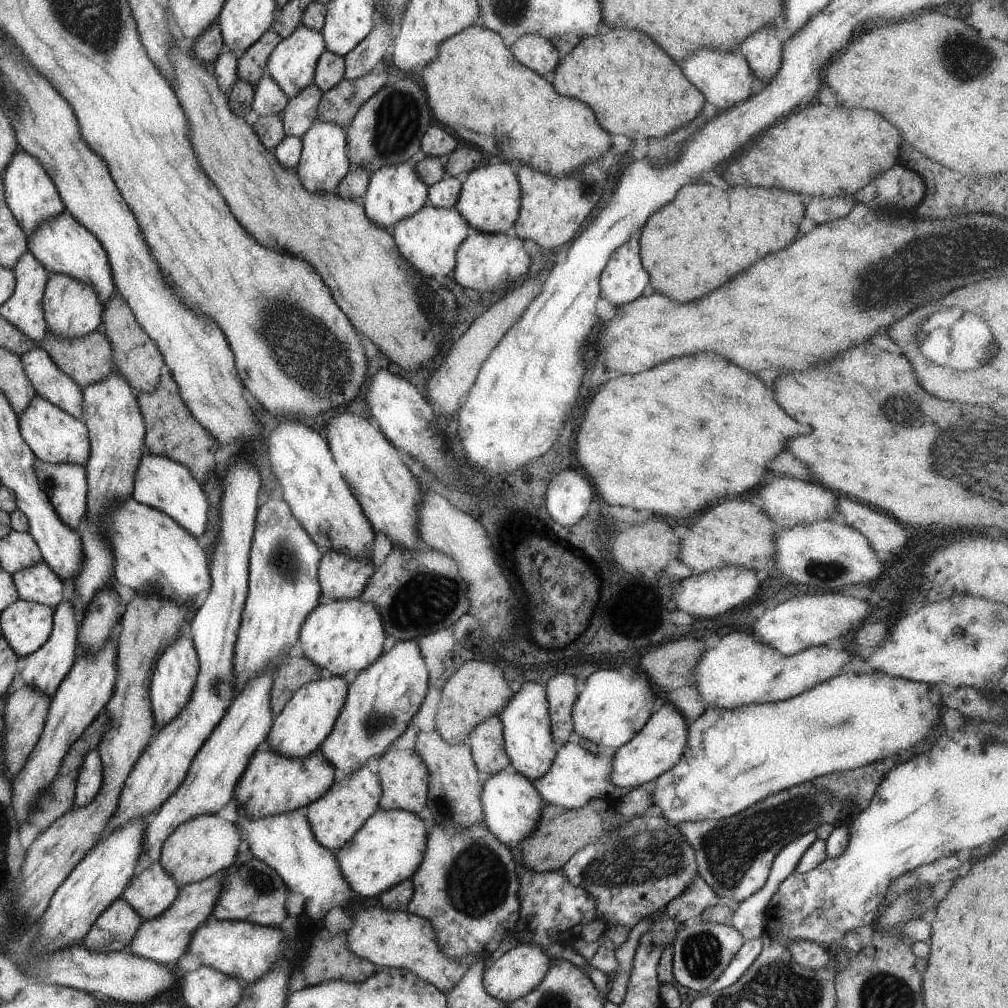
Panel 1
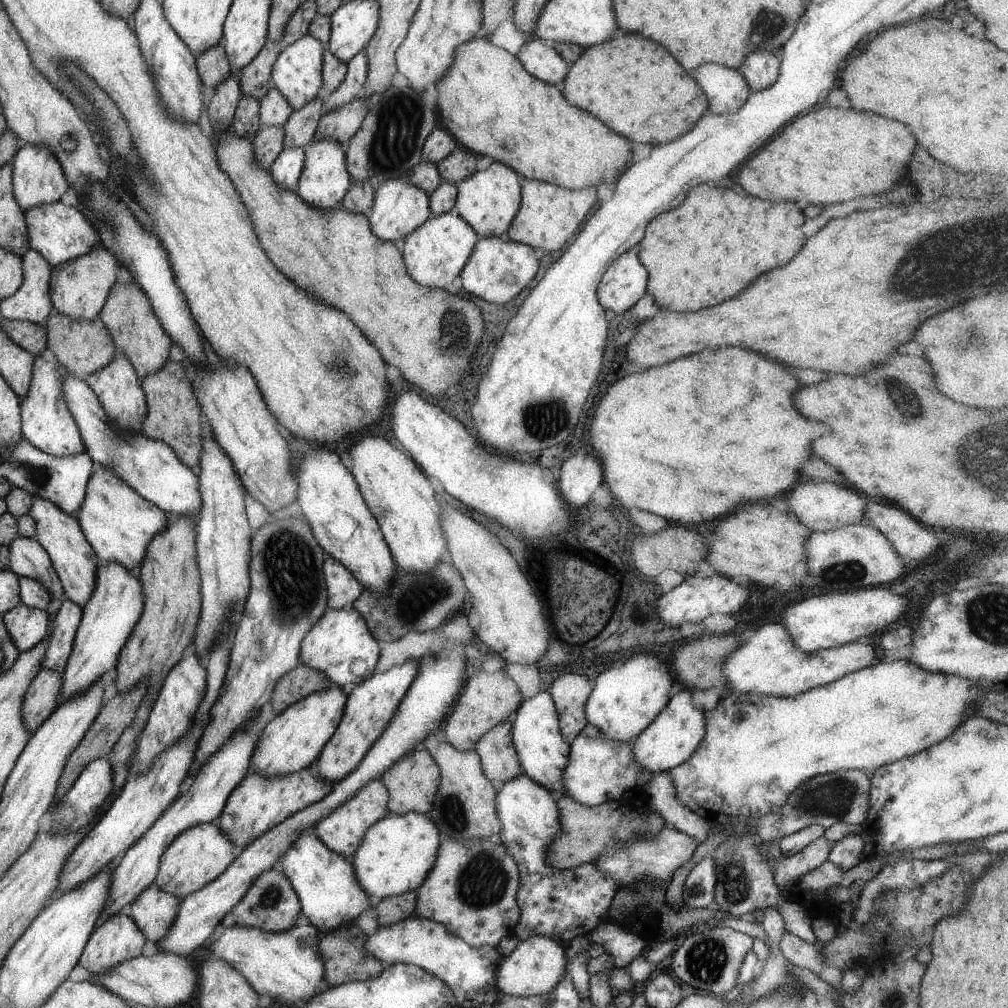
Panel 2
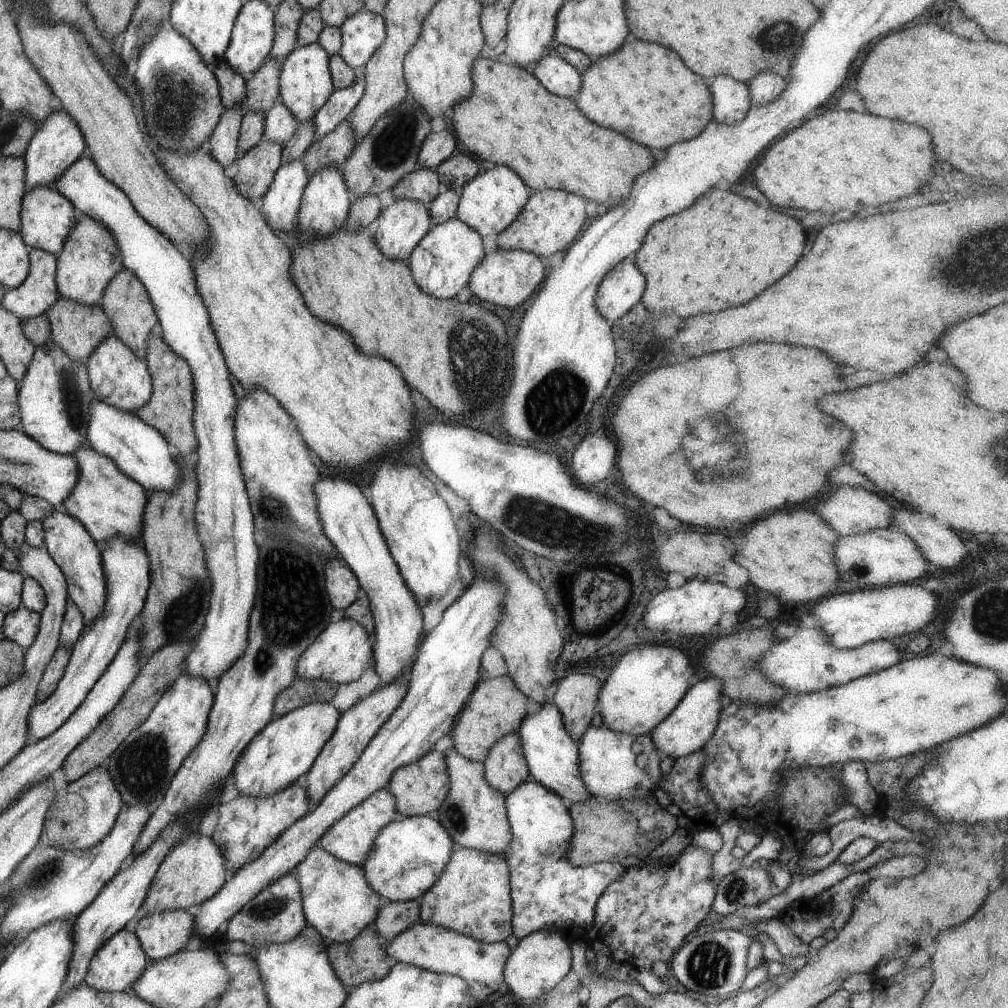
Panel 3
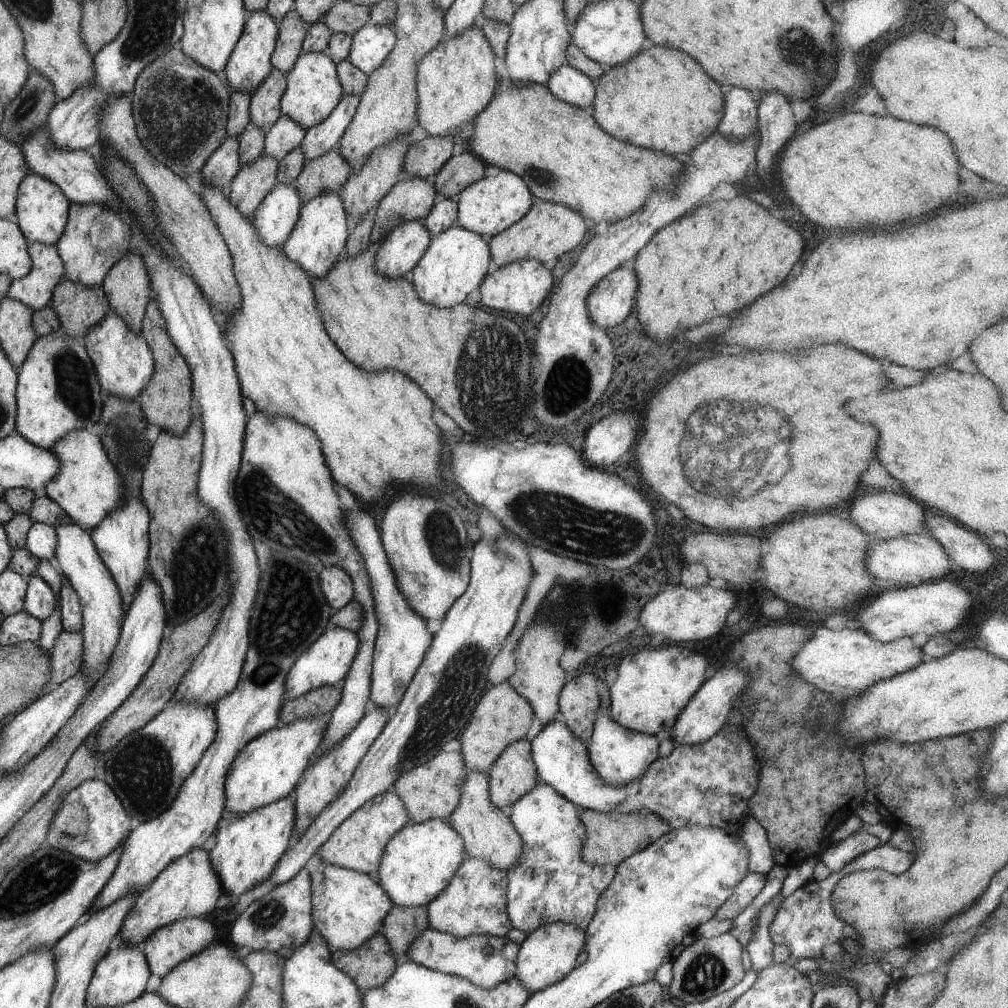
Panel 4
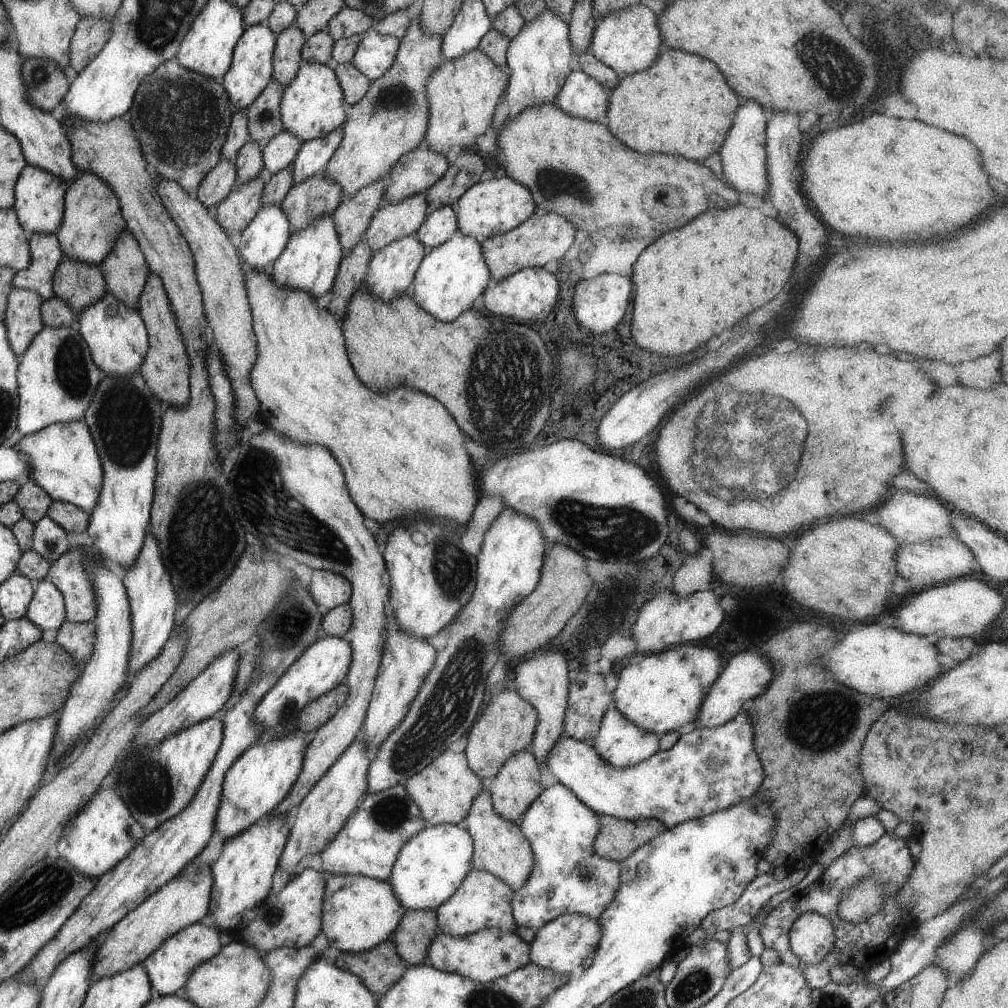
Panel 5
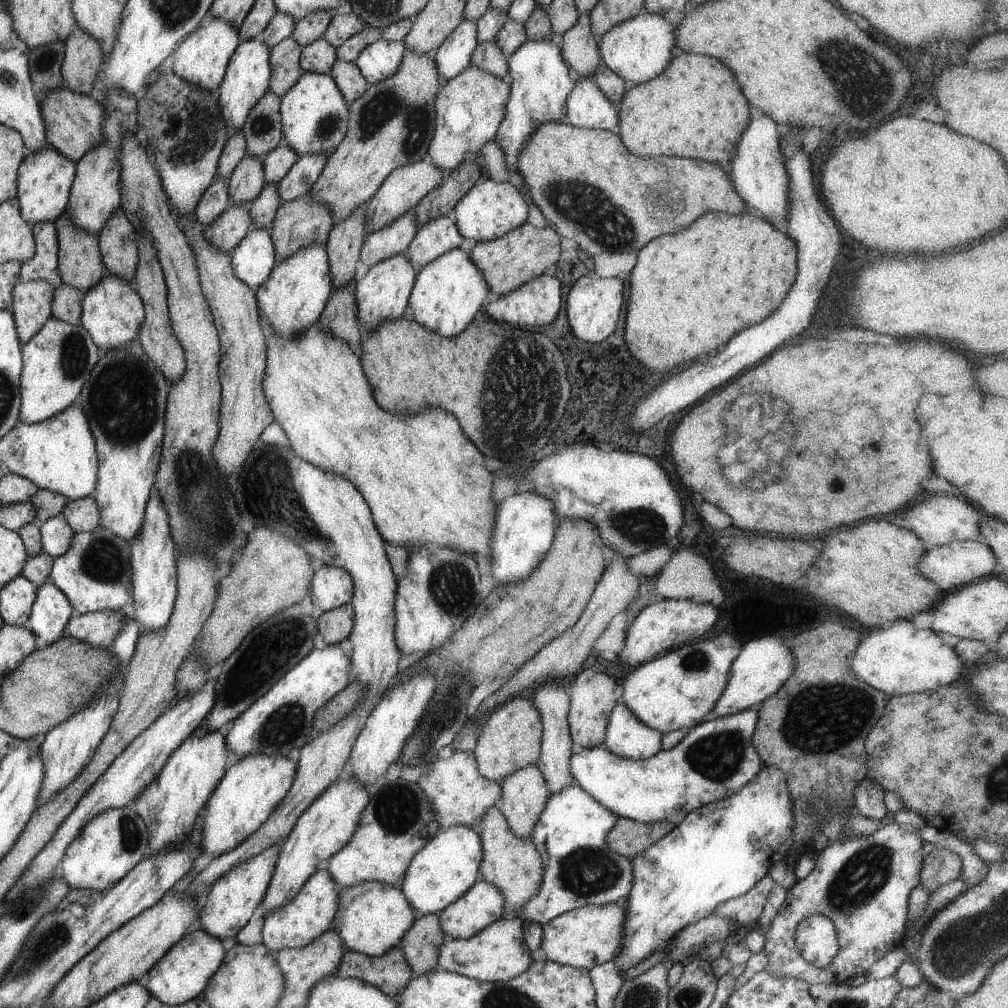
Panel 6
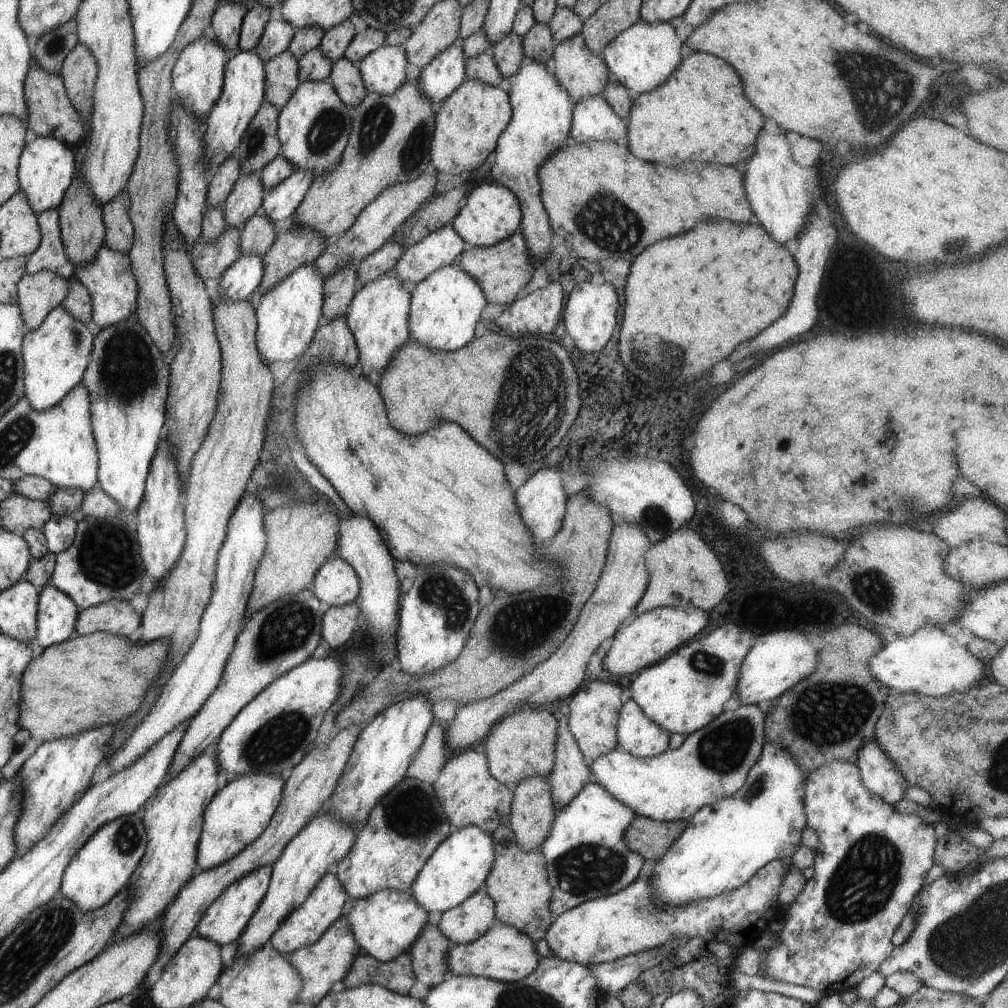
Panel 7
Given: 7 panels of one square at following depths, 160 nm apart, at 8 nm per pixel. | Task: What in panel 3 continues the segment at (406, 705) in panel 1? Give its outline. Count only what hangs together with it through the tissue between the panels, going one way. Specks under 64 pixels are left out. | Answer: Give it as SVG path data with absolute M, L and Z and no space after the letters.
M397 679L390 684L375 689L372 694L352 705L352 708L341 713L337 727L334 729L330 740L324 744L314 764L306 773L306 792L312 808L316 806L327 792L353 767L360 758L368 743L376 736L380 727L388 720L388 717L398 708L400 701L407 691L406 679Z

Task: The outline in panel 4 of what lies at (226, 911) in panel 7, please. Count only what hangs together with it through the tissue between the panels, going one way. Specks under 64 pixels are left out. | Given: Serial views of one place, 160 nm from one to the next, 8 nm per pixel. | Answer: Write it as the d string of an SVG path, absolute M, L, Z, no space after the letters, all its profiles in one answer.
M280 799L243 815L232 815L227 828L216 832L216 845L210 850L211 863L220 876L223 892L230 895L226 907L233 908L244 892L268 880L290 847L295 823L295 804Z

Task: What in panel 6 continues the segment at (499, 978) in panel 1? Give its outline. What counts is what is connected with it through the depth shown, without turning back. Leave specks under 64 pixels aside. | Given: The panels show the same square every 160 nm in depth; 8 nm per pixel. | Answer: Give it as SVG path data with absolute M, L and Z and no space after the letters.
M627 900L607 905L586 905L558 915L542 926L543 959L589 971L596 965L614 960L621 952Z

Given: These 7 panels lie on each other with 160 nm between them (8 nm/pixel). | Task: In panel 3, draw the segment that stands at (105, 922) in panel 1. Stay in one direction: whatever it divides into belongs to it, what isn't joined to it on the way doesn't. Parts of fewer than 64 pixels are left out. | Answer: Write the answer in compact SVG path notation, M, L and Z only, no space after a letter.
M123 929L108 939L92 957L90 970L84 982L92 988L109 993L131 991L146 968L146 950L134 933Z

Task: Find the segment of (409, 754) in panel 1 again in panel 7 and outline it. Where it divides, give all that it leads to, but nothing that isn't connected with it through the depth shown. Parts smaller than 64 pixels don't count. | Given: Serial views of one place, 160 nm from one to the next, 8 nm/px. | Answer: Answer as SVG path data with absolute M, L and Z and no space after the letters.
M467 749L459 756L450 756L441 768L433 789L443 804L453 829L476 825L491 834L510 820L513 789L492 776L484 753Z

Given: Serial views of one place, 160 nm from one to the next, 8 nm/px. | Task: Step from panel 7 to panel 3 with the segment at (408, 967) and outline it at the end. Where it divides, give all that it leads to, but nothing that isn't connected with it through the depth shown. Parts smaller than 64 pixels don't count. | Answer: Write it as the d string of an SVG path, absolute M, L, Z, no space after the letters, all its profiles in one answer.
M373 927L363 928L350 942L327 944L329 963L346 988L382 980L390 972L386 944Z

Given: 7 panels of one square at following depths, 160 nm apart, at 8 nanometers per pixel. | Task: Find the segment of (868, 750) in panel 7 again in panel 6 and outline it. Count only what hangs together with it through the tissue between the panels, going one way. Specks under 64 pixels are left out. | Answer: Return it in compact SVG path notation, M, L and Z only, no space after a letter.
M868 776L864 777L853 792L855 805L852 814L862 814L866 818L881 820L889 812L885 805L885 792L878 783L873 783Z

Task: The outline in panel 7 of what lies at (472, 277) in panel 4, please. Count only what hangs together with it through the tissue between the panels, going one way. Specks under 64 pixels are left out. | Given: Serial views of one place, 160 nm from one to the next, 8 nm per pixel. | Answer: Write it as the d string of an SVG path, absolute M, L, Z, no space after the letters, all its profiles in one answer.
M456 263L439 268L411 288L409 310L410 342L437 351L455 351L474 339L476 324L486 308L486 297L477 283Z

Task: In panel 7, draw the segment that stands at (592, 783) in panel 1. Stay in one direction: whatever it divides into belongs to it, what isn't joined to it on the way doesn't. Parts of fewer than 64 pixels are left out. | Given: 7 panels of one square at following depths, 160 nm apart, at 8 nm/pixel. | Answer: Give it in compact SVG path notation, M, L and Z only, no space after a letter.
M632 699L620 709L616 730L618 748L634 756L652 758L669 749L671 734L650 720Z

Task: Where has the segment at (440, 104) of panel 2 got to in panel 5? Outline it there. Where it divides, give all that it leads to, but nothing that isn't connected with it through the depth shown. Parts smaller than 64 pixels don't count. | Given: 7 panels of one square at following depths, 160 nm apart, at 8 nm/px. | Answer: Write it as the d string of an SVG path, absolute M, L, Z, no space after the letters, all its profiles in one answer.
M556 104L534 105L530 108L524 109L517 117L512 120L506 120L505 124L501 127L497 138L499 144L499 153L496 156L497 162L500 167L506 168L507 176L513 178L516 182L523 184L533 196L533 201L537 207L542 208L546 212L555 212L560 216L563 216L568 222L574 225L577 231L586 231L592 240L597 243L600 239L610 240L613 243L623 243L629 240L642 240L646 242L653 241L660 236L660 232L664 234L672 228L682 228L684 224L688 224L690 220L694 220L699 214L702 214L704 210L718 209L718 208L732 208L734 204L738 205L739 192L734 188L728 186L728 183L722 182L722 180L704 165L687 158L676 155L665 155L658 153L644 153L632 150L628 148L623 142L620 142L618 138L614 138L610 134L610 129L605 122L592 122L587 121L568 113L565 113L562 109L559 109Z

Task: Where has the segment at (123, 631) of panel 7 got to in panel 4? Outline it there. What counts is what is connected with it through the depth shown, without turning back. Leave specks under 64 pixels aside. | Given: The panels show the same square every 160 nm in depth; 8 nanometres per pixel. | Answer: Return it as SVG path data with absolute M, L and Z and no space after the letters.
M63 631L55 640L51 652L51 680L49 689L56 688L82 670L83 636L81 632Z

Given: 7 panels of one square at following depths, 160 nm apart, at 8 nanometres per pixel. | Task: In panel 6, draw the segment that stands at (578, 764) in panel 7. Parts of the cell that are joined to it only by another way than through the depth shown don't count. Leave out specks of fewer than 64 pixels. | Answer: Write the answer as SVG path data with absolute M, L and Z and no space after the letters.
M548 682L536 686L531 692L531 698L538 707L543 724L541 753L536 765L542 772L551 795L559 793L568 785L576 784L569 766L569 761L575 750L569 731L570 697L569 693L565 692L561 687L563 686L559 682Z

